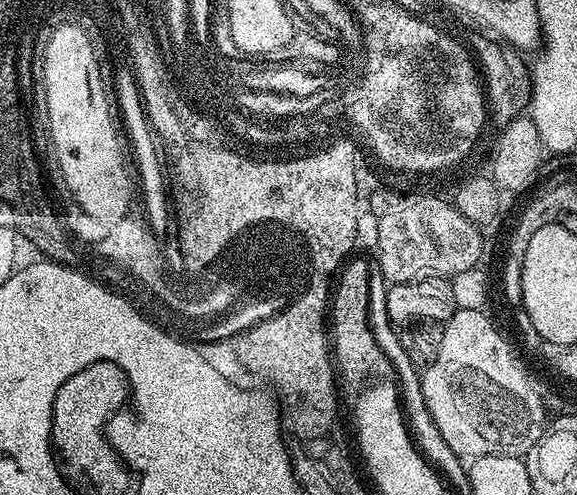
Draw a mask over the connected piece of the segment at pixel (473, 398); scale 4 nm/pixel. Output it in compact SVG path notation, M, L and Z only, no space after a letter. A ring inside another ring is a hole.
M457 309L457 312L444 321L441 328L439 346L435 354L439 356L442 366L433 366L431 363L420 376L422 377L422 400L426 403L426 412L430 415L430 420L434 423L439 438L455 452L458 458L468 458L468 450L470 450L470 458L474 457L474 450L476 450L476 446L480 448L480 444L474 444L472 440L468 444L468 436L472 438L472 434L474 434L472 430L476 430L476 412L488 416L488 408L492 406L492 400L494 400L496 408L500 408L504 404L504 398L484 398L484 378L490 378L490 380L498 382L498 384L488 386L490 396L492 394L502 396L504 394L504 390L500 390L500 386L502 386L502 388L510 390L510 394L516 394L522 398L516 400L516 396L512 396L512 400L510 400L512 410L508 412L508 420L506 422L502 420L502 428L498 432L498 442L492 450L486 450L486 456L522 457L522 449L533 444L535 437L541 437L547 427L548 409L534 395L530 384L527 384L528 374L521 371L522 360L519 353L512 347L511 342L501 343L499 336L494 336L489 332L489 325L480 320L479 314L472 314L470 310ZM454 362L456 362L456 372L462 372L462 378L456 378L458 384L456 384L456 388L452 388L454 392L450 392L450 388L446 388L444 384L438 384L438 382L448 372L444 368L452 366ZM468 366L482 372L484 376L468 376ZM530 400L536 402L536 406L540 407L524 406L522 410L516 408L518 404L526 404Z

